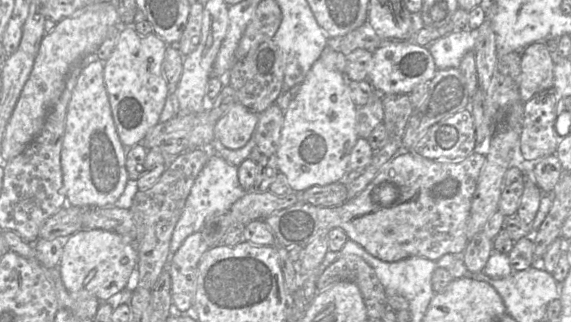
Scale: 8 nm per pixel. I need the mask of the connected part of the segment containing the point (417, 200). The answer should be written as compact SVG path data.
M401 147L401 151L382 168L362 192L342 205L322 207L298 201L295 205L271 214L264 221L272 230L276 244L285 248L305 247L316 236L328 233L333 228L341 228L348 239L384 262L395 262L409 257L437 260L445 254L461 254L469 242L466 236L467 221L472 197L485 162L486 156L475 151L462 160L436 161Z

